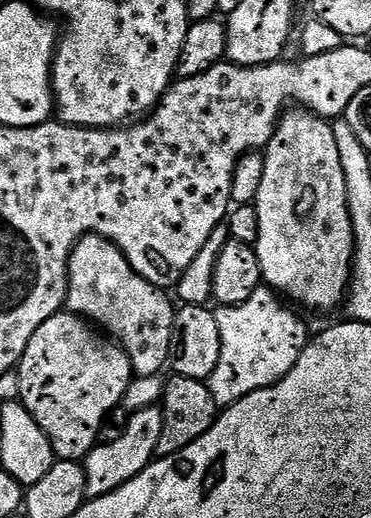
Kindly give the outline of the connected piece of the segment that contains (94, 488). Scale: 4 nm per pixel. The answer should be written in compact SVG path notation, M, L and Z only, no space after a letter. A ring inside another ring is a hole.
M159 405L142 408L131 415L128 427L113 442L101 441L93 446L82 465L86 472L89 499L101 498L134 480L156 458L158 439L162 436L162 409ZM104 442L104 443L103 443Z

